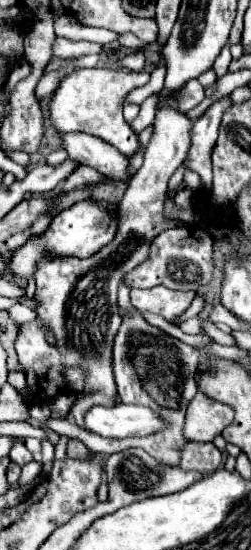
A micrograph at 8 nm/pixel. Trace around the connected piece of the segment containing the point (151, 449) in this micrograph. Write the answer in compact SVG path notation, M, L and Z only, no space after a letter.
M123 282L119 286L119 306L121 310L133 314L123 318L123 324L119 328L119 334L115 336L115 346L113 346L113 372L115 372L121 402L147 406L153 412L157 412L157 416L165 422L165 428L161 432L155 432L145 438L129 438L129 442L135 442L135 446L147 450L163 466L177 466L181 444L185 444L185 436L183 436L185 408L189 406L189 402L197 392L197 366L201 354L197 348L187 346L185 342L151 326L131 306L129 288Z

